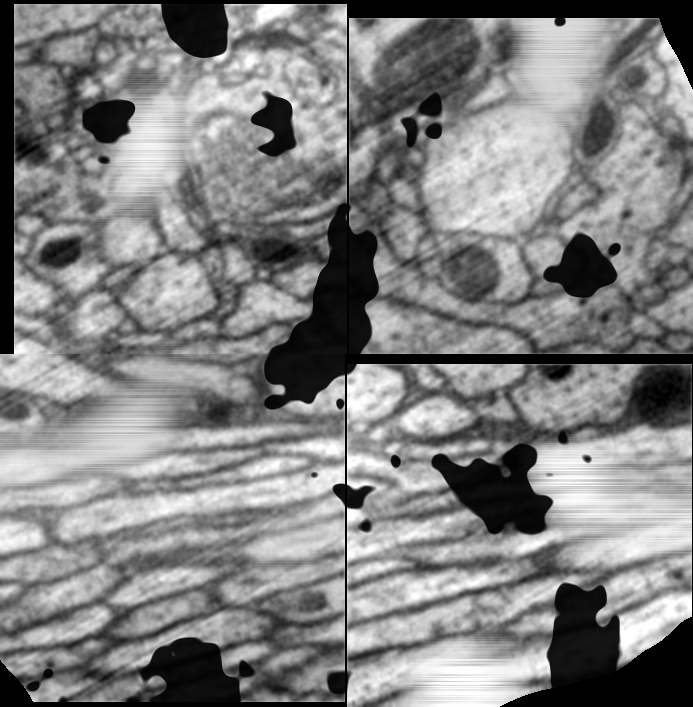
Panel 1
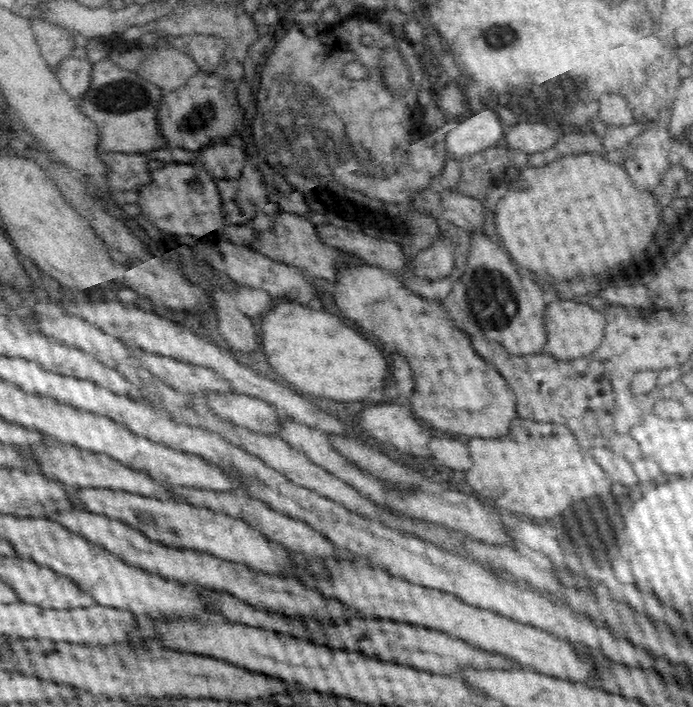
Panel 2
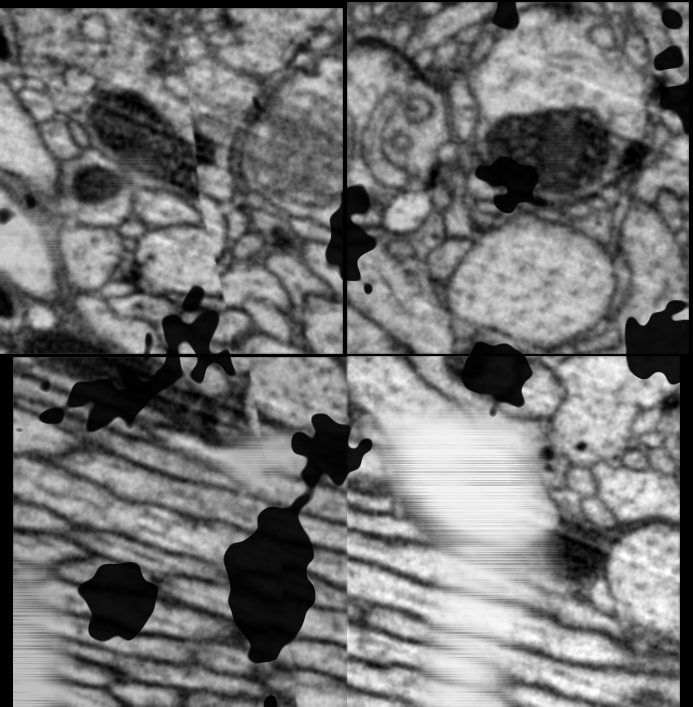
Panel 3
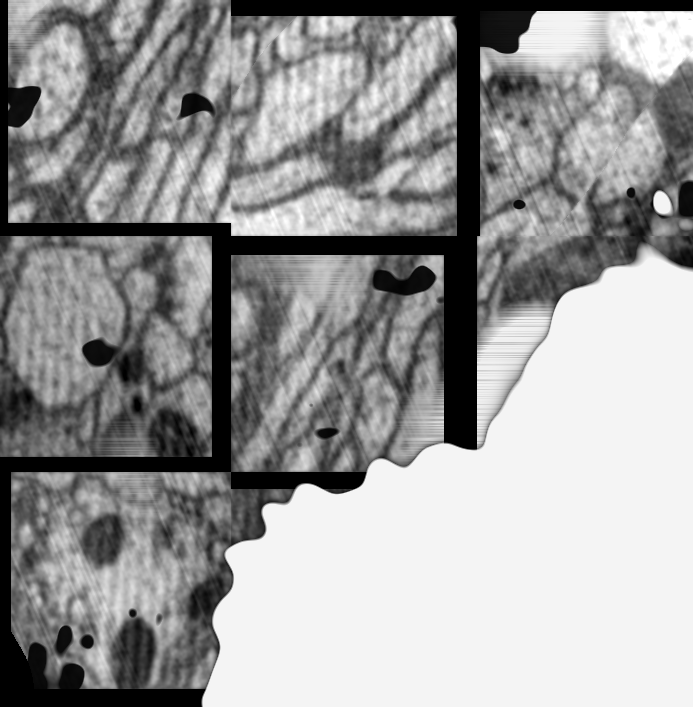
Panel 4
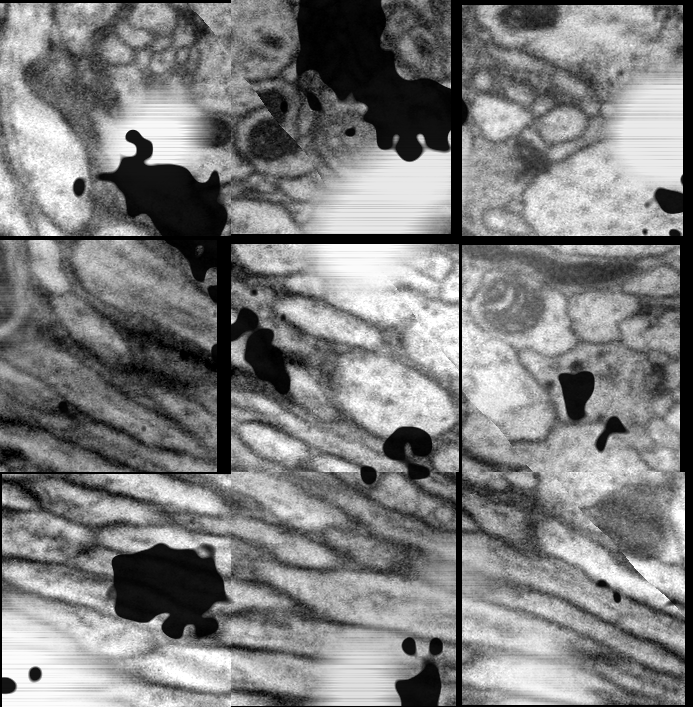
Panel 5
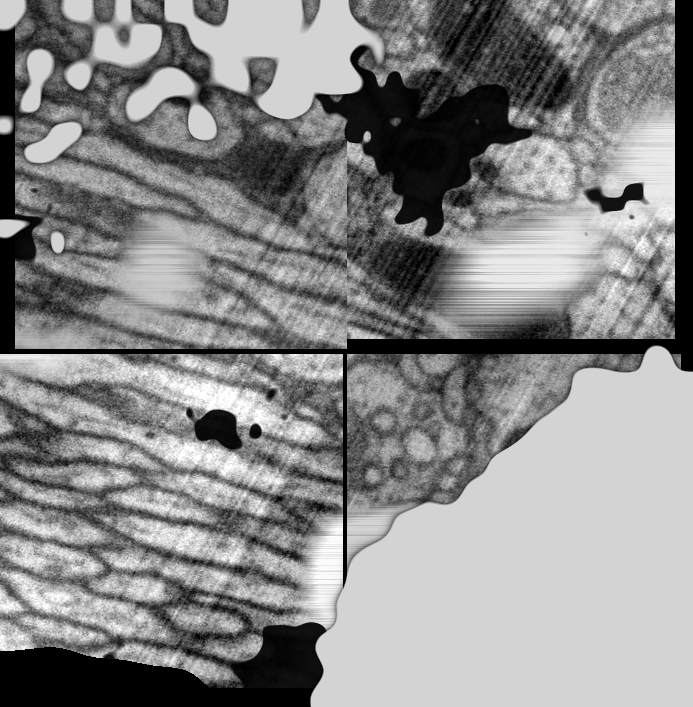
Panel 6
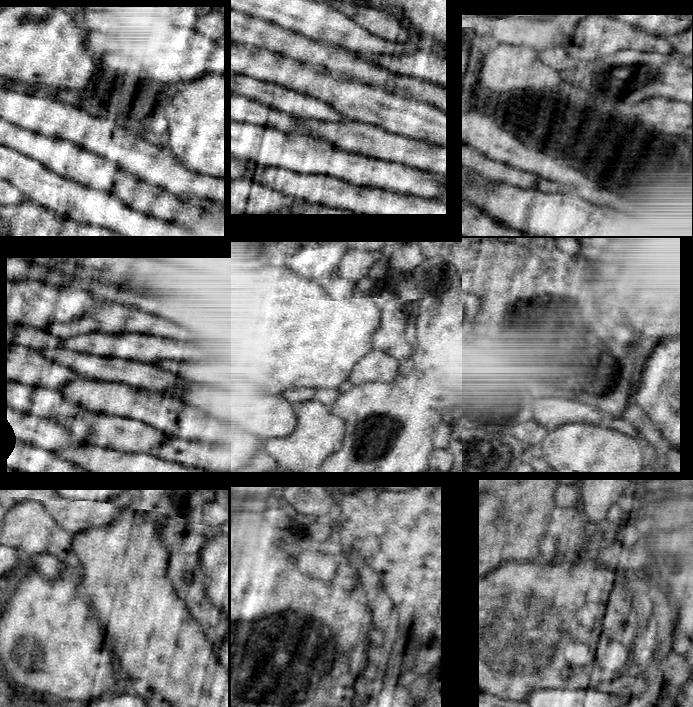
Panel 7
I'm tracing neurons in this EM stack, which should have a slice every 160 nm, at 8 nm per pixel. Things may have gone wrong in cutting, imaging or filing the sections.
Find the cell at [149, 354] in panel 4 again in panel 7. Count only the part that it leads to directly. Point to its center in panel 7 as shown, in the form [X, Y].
[318, 434]

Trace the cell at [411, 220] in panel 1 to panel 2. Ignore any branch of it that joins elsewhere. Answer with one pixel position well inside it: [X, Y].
[434, 262]

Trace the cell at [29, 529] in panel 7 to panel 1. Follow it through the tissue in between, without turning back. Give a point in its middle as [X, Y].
[301, 281]

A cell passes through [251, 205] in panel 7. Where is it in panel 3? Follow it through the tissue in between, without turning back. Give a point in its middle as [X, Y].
[136, 695]

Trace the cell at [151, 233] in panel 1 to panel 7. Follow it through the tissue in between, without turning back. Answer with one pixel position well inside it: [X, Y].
[549, 412]

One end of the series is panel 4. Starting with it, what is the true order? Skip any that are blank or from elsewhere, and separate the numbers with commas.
4, 5, 2, 1, 3, 6, 7

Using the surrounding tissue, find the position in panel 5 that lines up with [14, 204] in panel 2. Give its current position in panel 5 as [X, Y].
[73, 250]

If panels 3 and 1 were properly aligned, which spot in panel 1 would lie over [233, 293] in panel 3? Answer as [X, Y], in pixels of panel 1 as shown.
[235, 325]

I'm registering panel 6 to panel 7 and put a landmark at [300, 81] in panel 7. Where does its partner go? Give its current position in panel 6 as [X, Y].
[310, 509]

